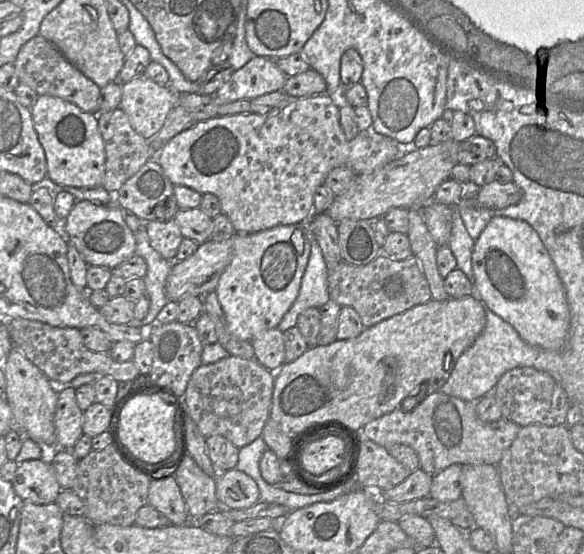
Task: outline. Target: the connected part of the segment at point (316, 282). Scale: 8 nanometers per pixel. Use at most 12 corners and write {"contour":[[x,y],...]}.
{"contour":[[315,239],[299,294],[277,329],[296,326],[308,308],[330,300],[328,269]]}

